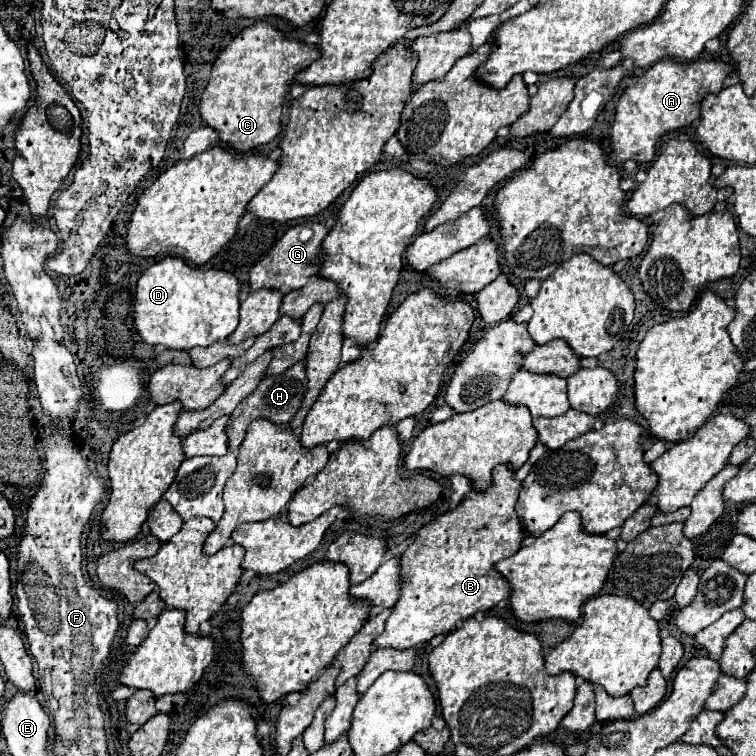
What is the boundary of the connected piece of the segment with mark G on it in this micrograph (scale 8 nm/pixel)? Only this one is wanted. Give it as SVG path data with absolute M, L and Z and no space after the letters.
M302 222L292 226L276 244L274 248L266 254L266 258L262 258L258 264L254 264L254 268L250 270L250 288L258 290L258 288L276 288L282 294L294 290L294 288L302 288L310 276L314 276L320 268L320 264L326 260L326 256L322 254L322 242L328 236L328 228L322 222Z

